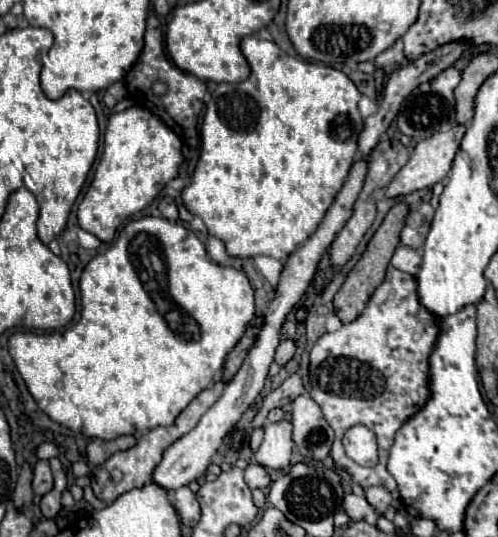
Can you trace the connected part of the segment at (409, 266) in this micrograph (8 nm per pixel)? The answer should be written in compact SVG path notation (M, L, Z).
M397 247L393 259L391 259L391 265L399 271L405 271L405 273L411 273L411 275L417 275L419 267L421 267L421 253L413 247Z

